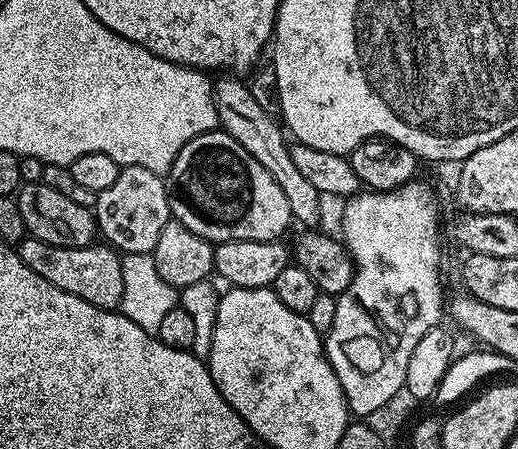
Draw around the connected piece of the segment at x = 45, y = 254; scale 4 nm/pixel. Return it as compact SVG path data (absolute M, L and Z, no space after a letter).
M26 237L17 246L21 260L37 276L57 284L65 292L85 300L102 310L115 310L121 300L120 255L106 244L90 246L50 246L33 237Z

